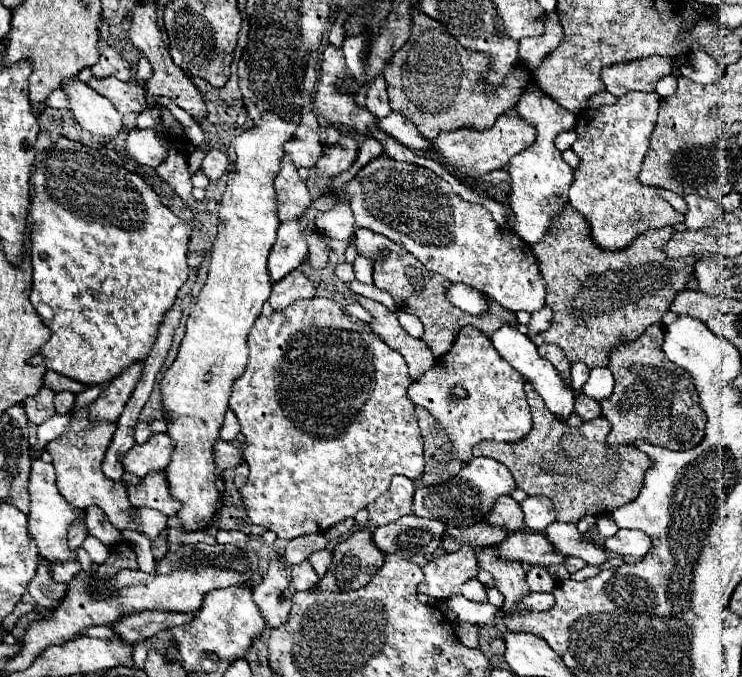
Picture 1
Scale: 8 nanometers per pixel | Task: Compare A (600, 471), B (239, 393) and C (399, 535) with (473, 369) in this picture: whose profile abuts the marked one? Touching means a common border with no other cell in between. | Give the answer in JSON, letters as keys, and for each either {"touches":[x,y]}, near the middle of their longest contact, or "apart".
{"A":{"touches":[512,440]},"B":{"touches":[407,395]},"C":"apart"}

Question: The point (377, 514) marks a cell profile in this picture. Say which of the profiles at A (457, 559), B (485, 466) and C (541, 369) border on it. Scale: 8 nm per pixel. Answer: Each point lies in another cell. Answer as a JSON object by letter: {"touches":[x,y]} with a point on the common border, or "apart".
{"A":"apart","B":{"touches":[412,500]},"C":"apart"}

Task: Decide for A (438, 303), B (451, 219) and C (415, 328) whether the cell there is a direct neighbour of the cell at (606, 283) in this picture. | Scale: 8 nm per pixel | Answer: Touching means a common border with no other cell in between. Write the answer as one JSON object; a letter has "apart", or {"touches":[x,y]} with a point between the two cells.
{"A":"apart","B":{"touches":[540,273]},"C":"apart"}

